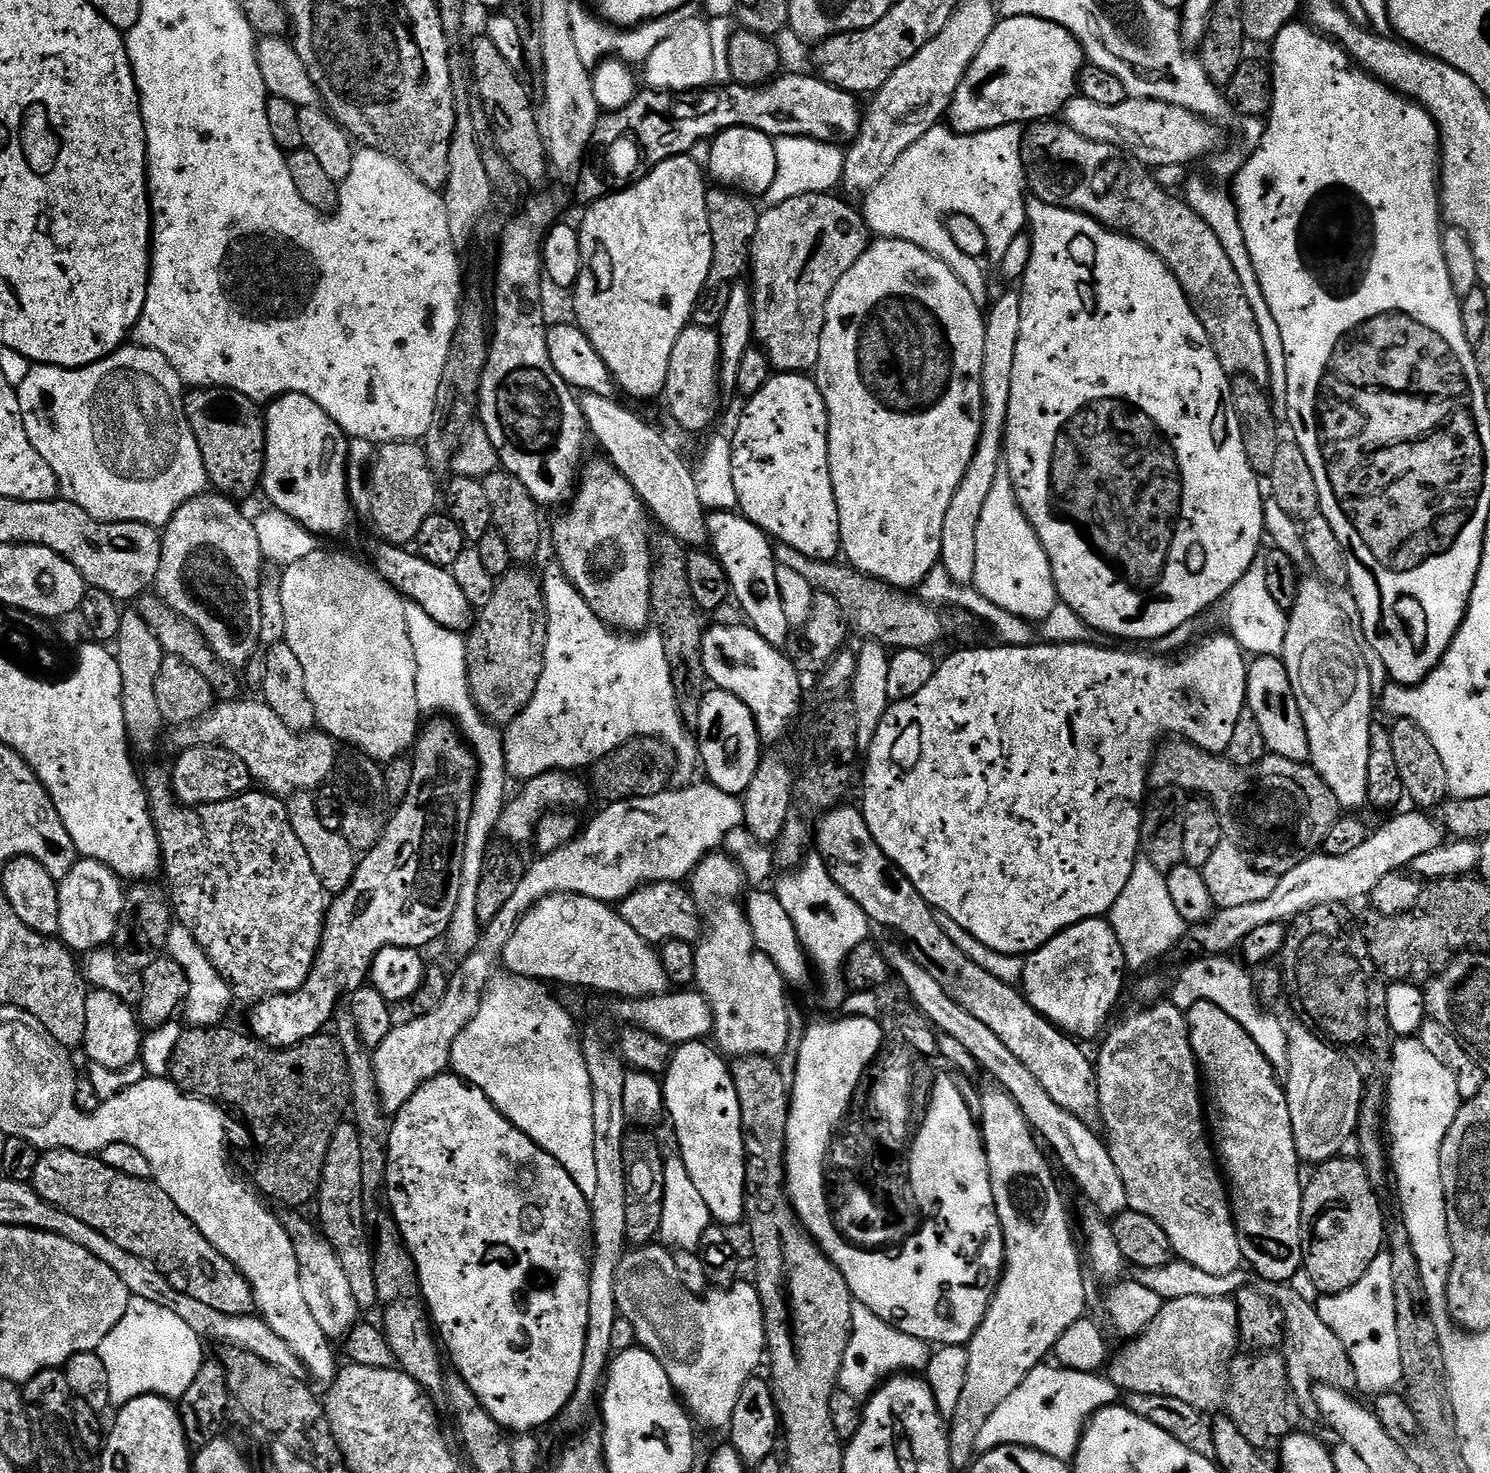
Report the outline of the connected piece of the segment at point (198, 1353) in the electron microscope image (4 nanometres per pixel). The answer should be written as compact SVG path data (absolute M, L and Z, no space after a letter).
M132 1296L122 1322L102 1338L98 1355L106 1366L109 1405L119 1406L139 1396L163 1396L173 1402L190 1390L198 1370L206 1363L205 1341L178 1314Z

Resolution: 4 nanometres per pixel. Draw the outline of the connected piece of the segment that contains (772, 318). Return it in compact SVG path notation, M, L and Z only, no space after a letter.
M815 192L786 198L786 202L765 207L757 215L750 251L752 335L777 373L808 374L815 369L830 294L838 278L842 278L845 270L866 251L869 243L870 233L863 215L857 209L855 212L846 201L839 200L836 194Z

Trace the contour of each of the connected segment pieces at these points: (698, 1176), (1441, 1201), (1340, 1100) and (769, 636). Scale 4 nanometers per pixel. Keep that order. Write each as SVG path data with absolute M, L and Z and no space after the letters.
M695 1040L679 1045L673 1051L663 1080L664 1096L657 1077L635 1070L625 1075L622 1094L625 1123L638 1130L650 1130L661 1120L665 1104L676 1131L676 1144L680 1147L678 1159L686 1166L686 1174L690 1176L694 1190L702 1196L702 1202L706 1202L713 1221L720 1226L736 1224L739 1220L741 1223L741 1181L731 1180L728 1176L720 1180L723 1156L736 1166L743 1165L745 1157L738 1090L734 1090L729 1061L711 1043Z
M1400 1038L1393 1043L1390 1053L1390 1065L1392 1064L1392 1073L1386 1079L1386 1130L1392 1134L1390 1136L1390 1166L1394 1171L1394 1180L1396 1176L1396 1192L1400 1195L1400 1212L1404 1215L1403 1231L1408 1233L1410 1242L1414 1246L1414 1258L1418 1258L1418 1266L1422 1274L1422 1282L1424 1289L1429 1298L1436 1296L1443 1297L1448 1290L1448 1270L1452 1258L1452 1243L1450 1242L1450 1234L1448 1233L1448 1215L1446 1214L1446 1198L1442 1190L1442 1166L1440 1165L1440 1151L1442 1150L1442 1142L1446 1138L1446 1134L1450 1130L1450 1126L1454 1126L1454 1118L1458 1114L1462 1103L1458 1094L1458 1082L1454 1078L1454 1074L1450 1074L1450 1070L1446 1070L1446 1066L1442 1066L1442 1062L1438 1062L1438 1058L1434 1058L1434 1054L1430 1054L1427 1043L1420 1038Z
M1305 1035L1300 1048L1293 1047L1288 1062L1290 1075L1286 1080L1288 1094L1288 1109L1292 1123L1292 1141L1296 1153L1305 1165L1319 1166L1328 1160L1335 1160L1341 1155L1344 1143L1357 1135L1360 1126L1360 1101L1364 1099L1366 1080L1360 1076L1340 1076L1340 1060L1336 1057L1337 1049L1316 1039L1315 1036Z
M709 511L707 517L711 551L720 561L722 570L726 570L731 599L742 613L747 627L762 634L766 642L787 645L790 629L782 610L782 594L778 594L778 565L773 541L768 533L739 511Z

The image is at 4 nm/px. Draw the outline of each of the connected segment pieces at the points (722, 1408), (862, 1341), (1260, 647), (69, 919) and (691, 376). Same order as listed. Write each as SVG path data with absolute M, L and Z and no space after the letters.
M655 1243L625 1251L616 1267L614 1298L616 1311L632 1327L635 1343L652 1354L662 1364L666 1378L680 1397L685 1409L697 1425L724 1429L731 1425L732 1415L738 1402L745 1395L744 1387L752 1371L766 1360L764 1343L764 1315L760 1306L760 1295L755 1283L737 1282L731 1288L712 1290L703 1296L687 1292L676 1281L672 1256L656 1252Z
M853 1301L851 1330L837 1380L841 1391L859 1400L867 1399L885 1380L895 1375L925 1371L932 1350L928 1342L914 1338L878 1318L868 1306Z
M1257 558L1242 574L1242 578L1218 601L1220 616L1224 619L1227 635L1233 636L1238 646L1252 658L1262 656L1279 657L1284 650L1286 642L1286 626L1288 625L1288 612L1274 602L1269 588L1266 586L1266 562Z
M77 859L76 865L58 882L58 936L65 948L76 954L87 954L117 939L124 911L125 889L115 872L108 865L96 860Z
M684 328L678 342L674 342L674 354L670 354L670 370L666 374L666 386L662 393L662 400L668 403L673 422L688 432L707 433L716 416L716 395L720 388L722 357L719 335L710 328Z

